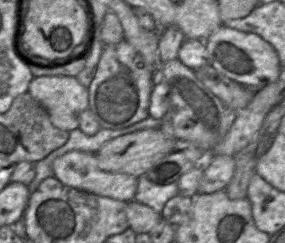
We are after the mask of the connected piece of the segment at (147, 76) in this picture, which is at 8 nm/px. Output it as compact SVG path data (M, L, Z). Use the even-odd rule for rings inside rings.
M125 39L116 44L106 45L102 51L94 79L88 87L89 108L96 115L100 127L122 129L146 119L149 116L151 91L157 81L157 70L154 73L143 57Z

